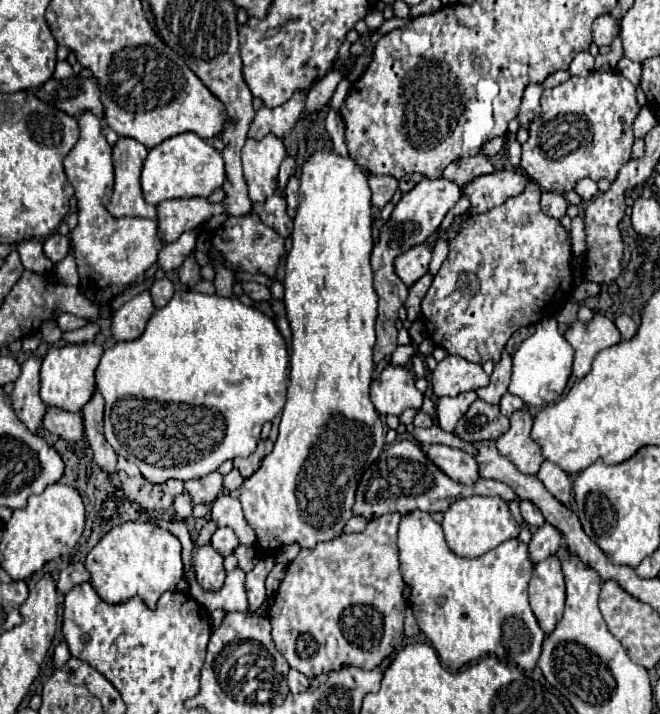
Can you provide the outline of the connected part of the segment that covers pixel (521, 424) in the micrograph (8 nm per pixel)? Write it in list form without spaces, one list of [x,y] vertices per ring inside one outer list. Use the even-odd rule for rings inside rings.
[[[515,411],[511,415],[511,427],[497,439],[497,449],[507,457],[521,473],[537,473],[543,457],[539,445],[531,439],[533,417],[527,411]]]

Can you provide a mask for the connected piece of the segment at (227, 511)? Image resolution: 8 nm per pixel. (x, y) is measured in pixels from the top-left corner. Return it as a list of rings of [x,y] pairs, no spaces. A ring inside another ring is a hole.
[[[219,495],[211,507],[211,521],[217,527],[223,527],[223,525],[231,527],[243,545],[255,543],[255,533],[251,531],[251,527],[247,527],[247,521],[243,519],[241,503],[237,499],[229,495]]]

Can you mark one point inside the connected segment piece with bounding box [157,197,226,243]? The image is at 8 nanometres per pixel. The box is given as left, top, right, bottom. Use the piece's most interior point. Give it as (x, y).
(176, 216)

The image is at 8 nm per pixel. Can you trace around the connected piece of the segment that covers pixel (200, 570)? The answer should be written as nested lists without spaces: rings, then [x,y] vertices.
[[[199,547],[193,557],[195,567],[195,579],[203,587],[203,591],[219,591],[225,581],[225,569],[223,569],[223,557],[211,547]]]

